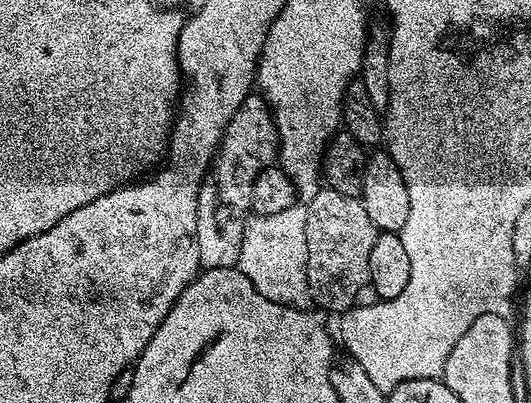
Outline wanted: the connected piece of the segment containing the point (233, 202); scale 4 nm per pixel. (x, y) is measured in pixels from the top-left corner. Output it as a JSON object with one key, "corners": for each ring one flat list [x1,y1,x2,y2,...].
{"corners":[[252,91,241,103,223,133,217,154,219,174,213,178,224,206,246,210,251,204,257,177,276,164,279,156,279,126,275,124,274,112,266,98]]}

